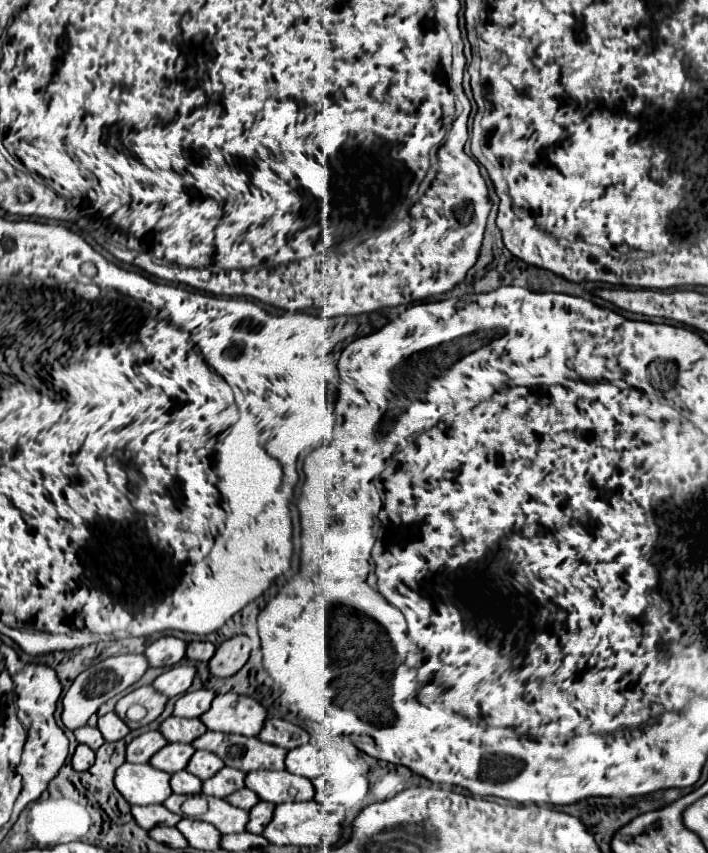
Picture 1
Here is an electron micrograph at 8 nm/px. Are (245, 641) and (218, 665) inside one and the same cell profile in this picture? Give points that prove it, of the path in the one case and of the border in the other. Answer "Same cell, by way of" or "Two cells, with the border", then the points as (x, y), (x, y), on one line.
Same cell, by way of (239, 639)

